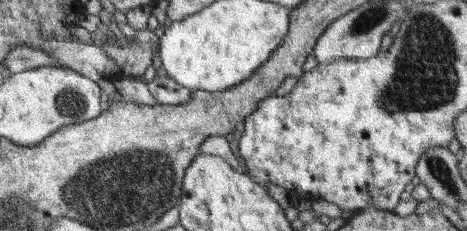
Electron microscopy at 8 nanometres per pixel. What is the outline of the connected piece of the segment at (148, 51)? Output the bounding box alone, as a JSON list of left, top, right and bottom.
[105,29,160,84]

